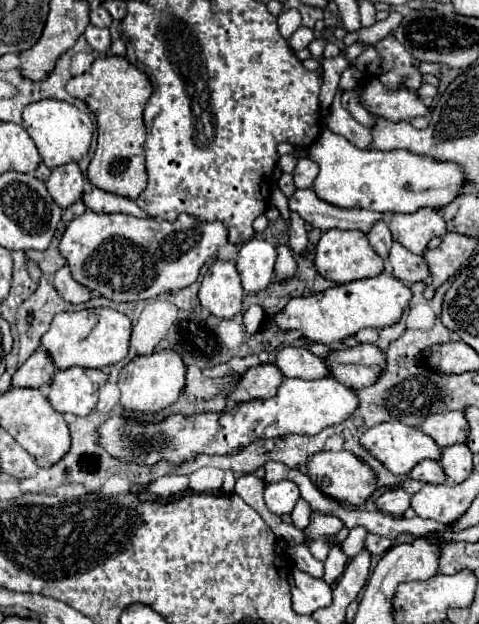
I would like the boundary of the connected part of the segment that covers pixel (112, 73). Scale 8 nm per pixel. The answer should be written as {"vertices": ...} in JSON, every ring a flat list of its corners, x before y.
{"vertices":[[104,56,96,58,88,72,74,76,66,84,66,90,68,94,84,100,96,114,98,146,88,166,88,180,100,190,136,200,148,184,144,158,146,128,142,122,144,104,152,96,152,84,148,76,136,70,136,66,122,56]]}

